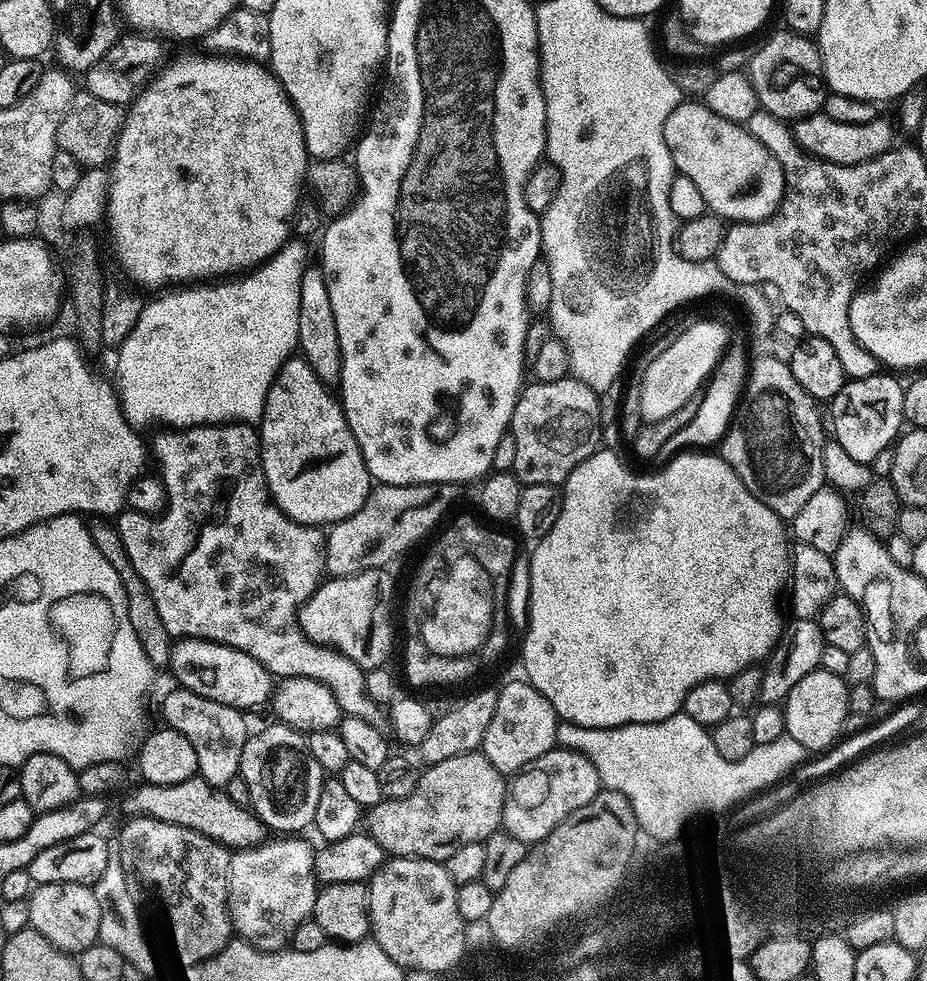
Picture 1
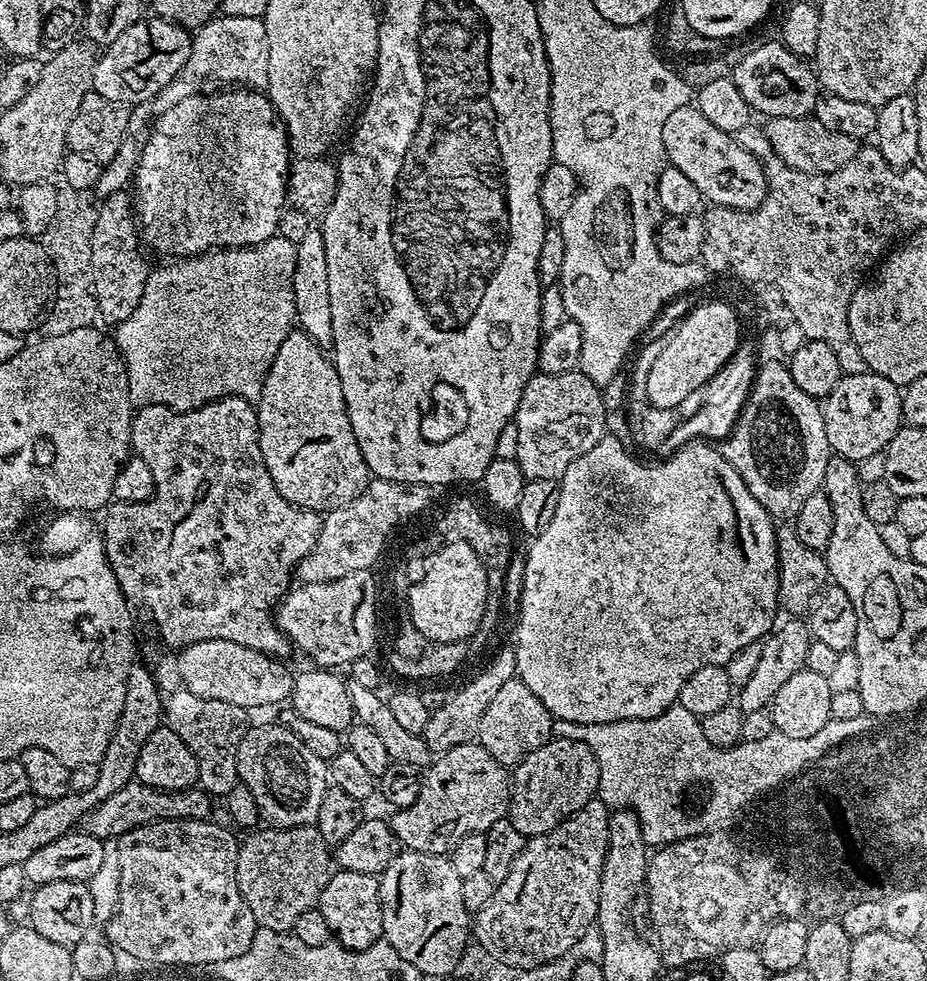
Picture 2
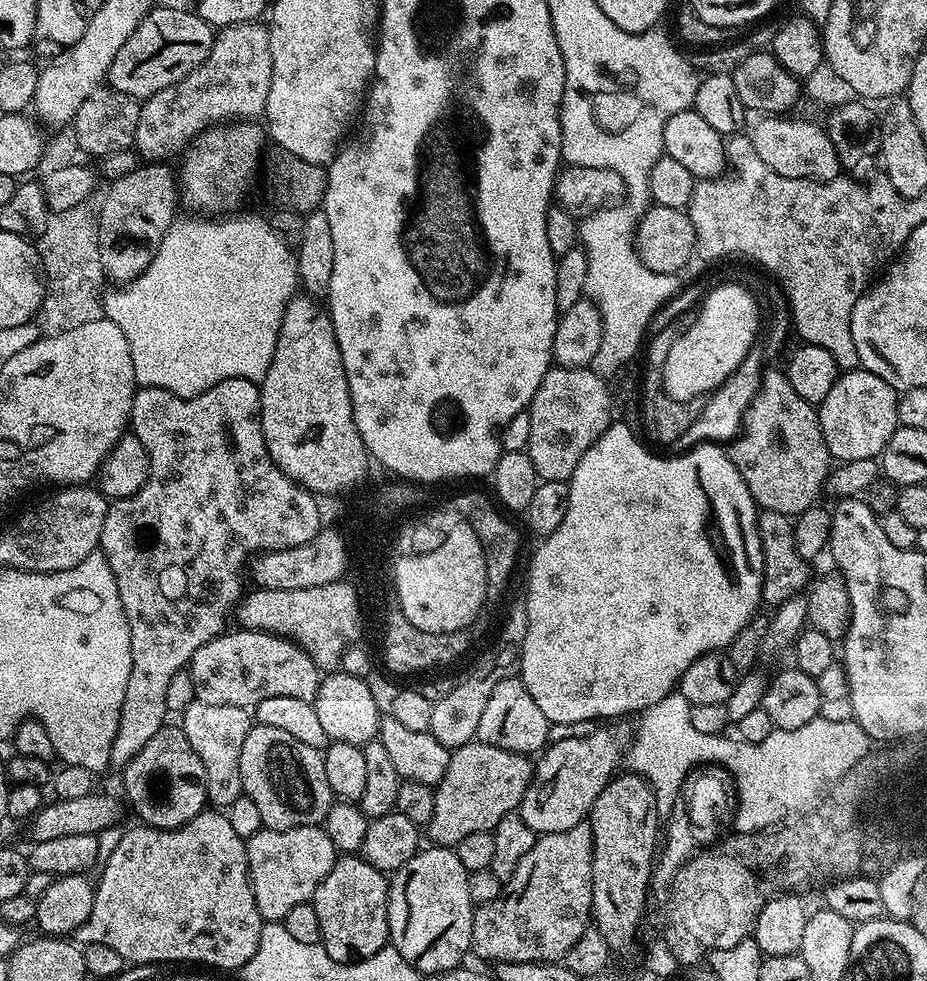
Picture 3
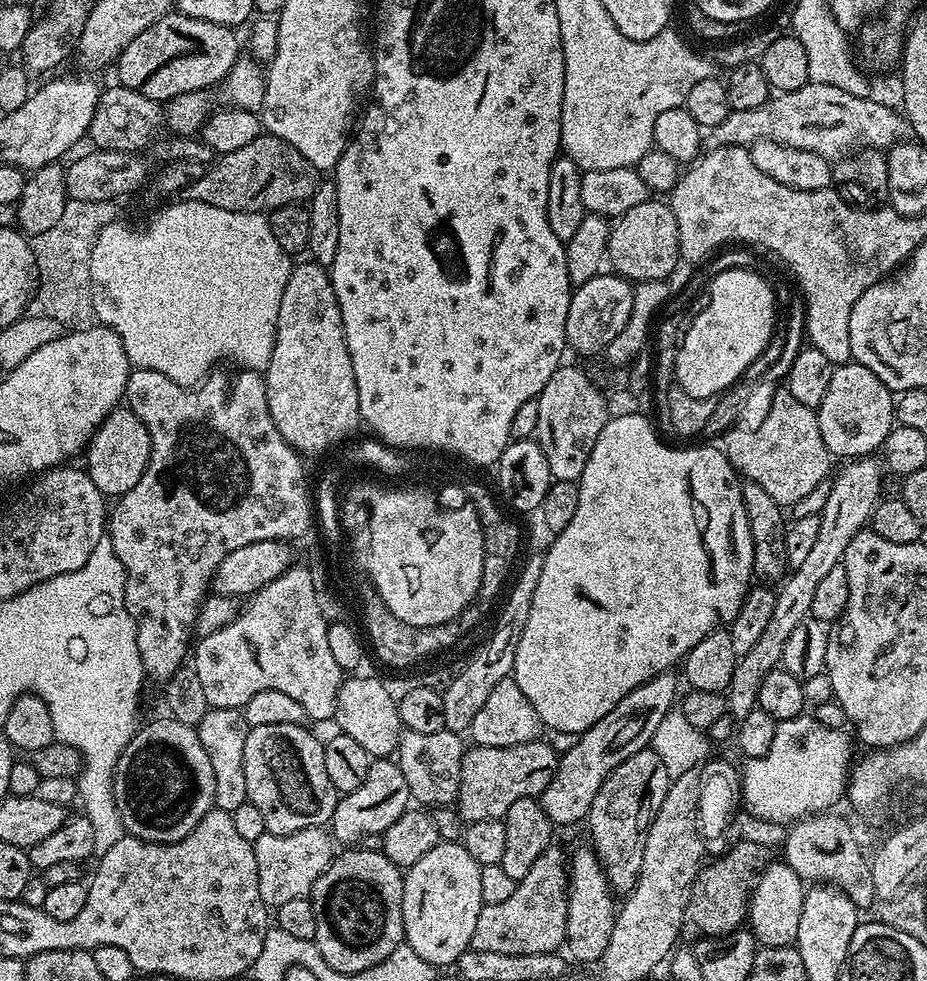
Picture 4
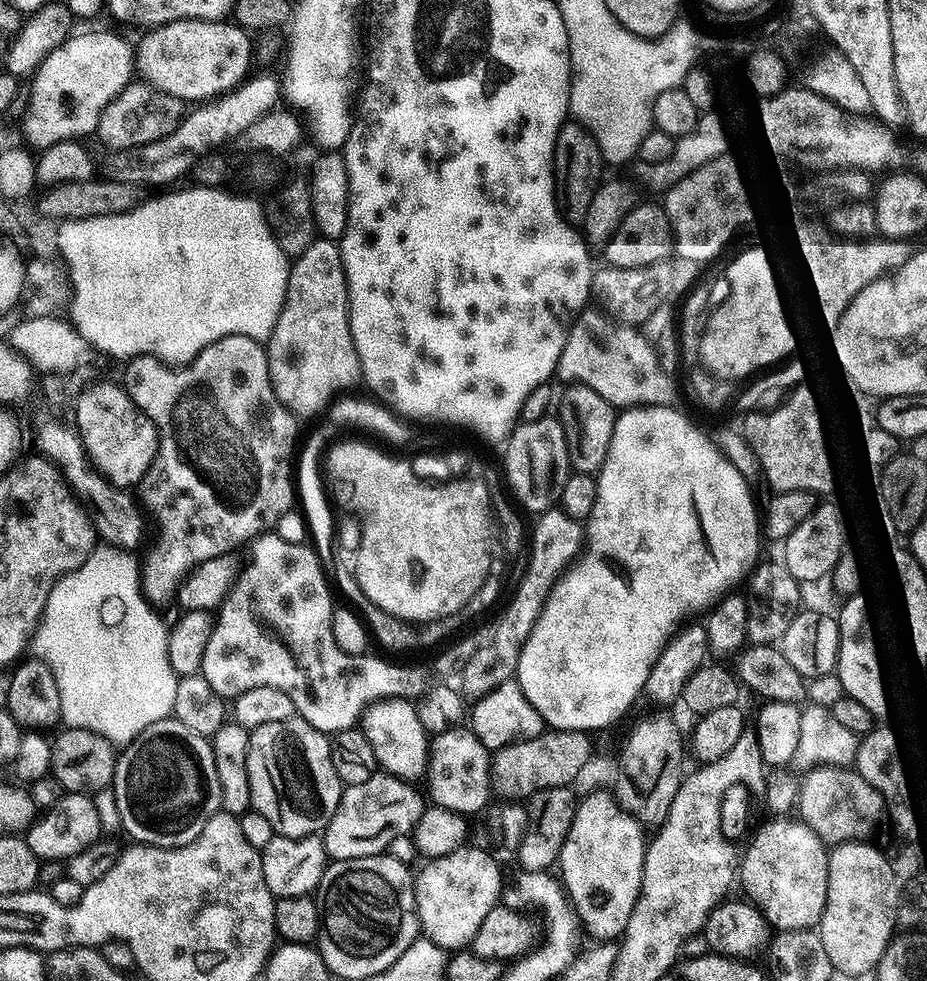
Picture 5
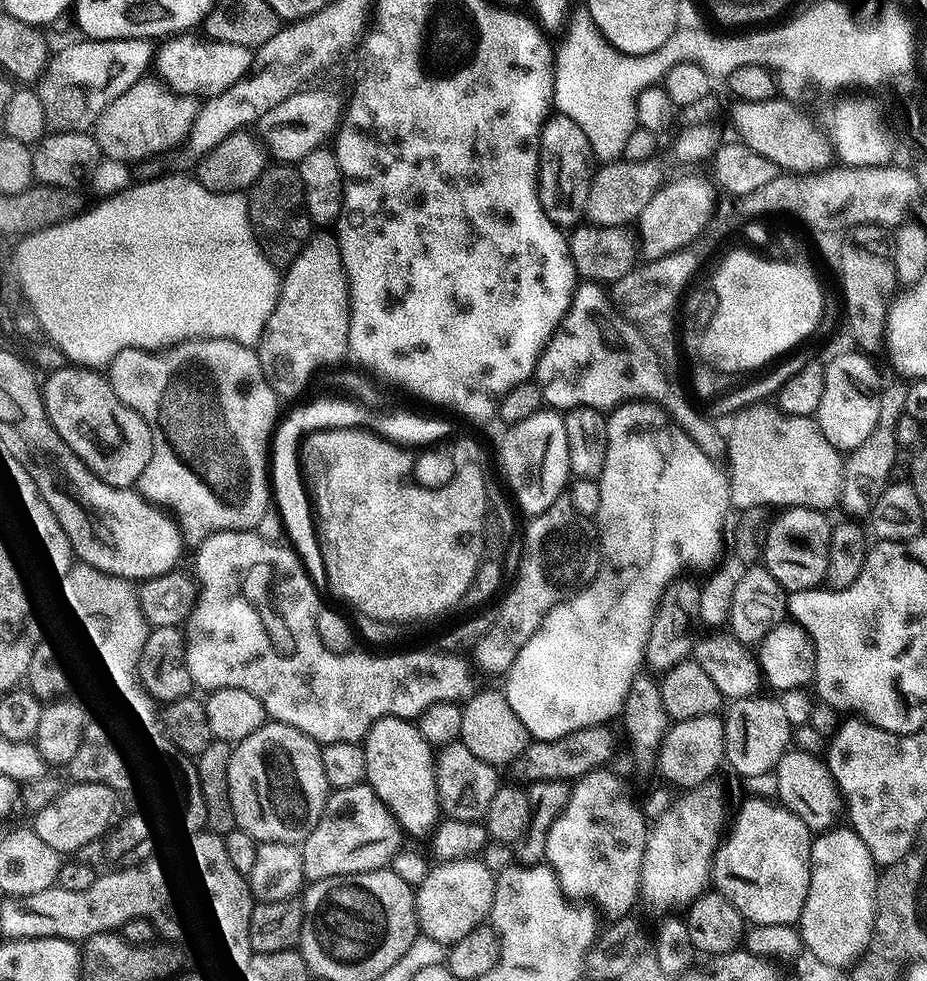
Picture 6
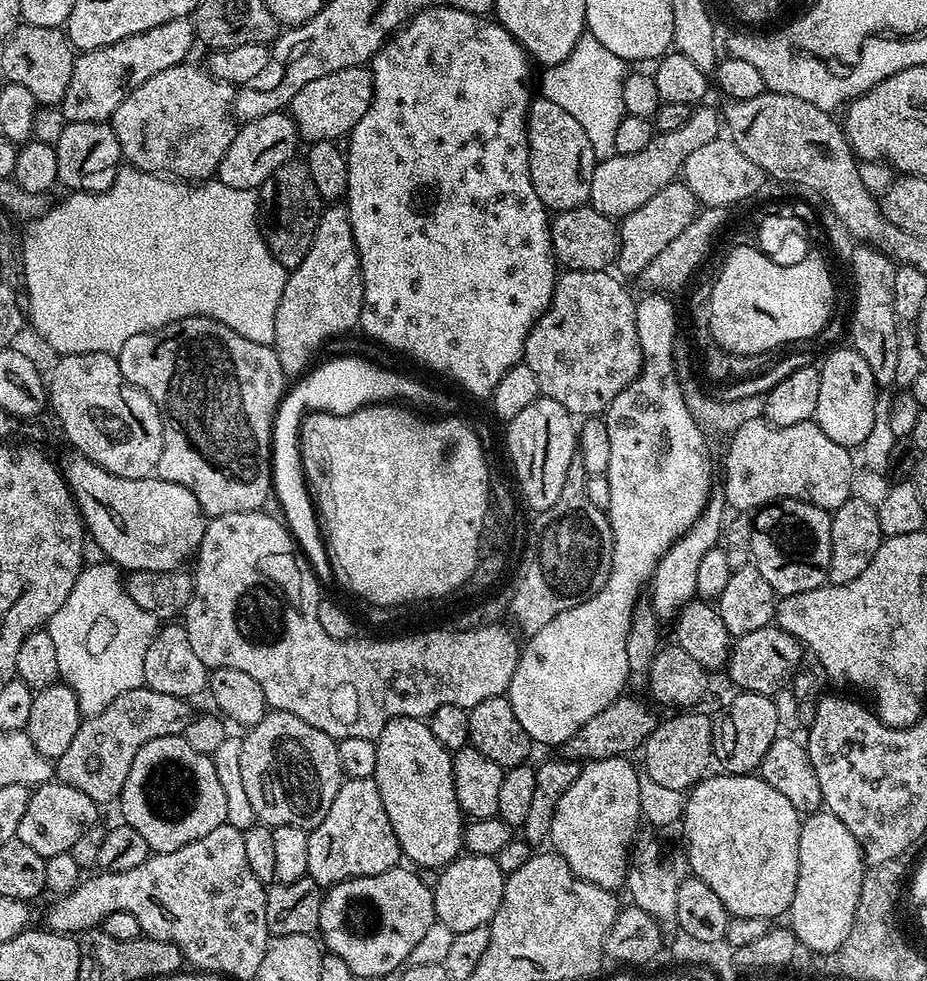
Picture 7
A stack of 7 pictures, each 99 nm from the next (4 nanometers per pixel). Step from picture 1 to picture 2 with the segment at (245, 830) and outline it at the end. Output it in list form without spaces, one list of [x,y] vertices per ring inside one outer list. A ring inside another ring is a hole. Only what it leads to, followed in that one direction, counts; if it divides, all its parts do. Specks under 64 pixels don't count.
[[[139,782],[122,786],[106,798],[84,819],[83,831],[105,842],[115,841],[122,834],[134,830],[143,824],[152,824],[155,820],[207,820],[213,801],[207,792],[199,786],[185,788],[182,792],[163,792]]]

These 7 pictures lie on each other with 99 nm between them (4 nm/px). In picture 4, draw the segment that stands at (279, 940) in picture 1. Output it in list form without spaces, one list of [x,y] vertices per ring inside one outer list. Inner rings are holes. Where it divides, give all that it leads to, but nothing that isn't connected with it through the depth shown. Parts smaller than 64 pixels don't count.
[[[323,827],[298,830],[294,834],[274,834],[267,831],[253,844],[258,866],[258,891],[269,909],[282,906],[293,898],[311,897],[314,882],[330,866],[334,855],[334,841]]]

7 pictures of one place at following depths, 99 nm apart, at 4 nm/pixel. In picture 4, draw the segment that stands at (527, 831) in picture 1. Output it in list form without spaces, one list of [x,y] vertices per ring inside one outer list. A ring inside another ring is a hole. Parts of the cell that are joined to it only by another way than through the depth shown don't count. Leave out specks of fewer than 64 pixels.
[[[669,670],[650,678],[645,684],[639,684],[634,690],[630,690],[630,694],[626,694],[626,698],[622,698],[622,702],[618,702],[618,706],[614,706],[614,710],[610,710],[610,714],[606,714],[585,732],[579,733],[578,738],[573,739],[576,741],[565,752],[562,752],[550,786],[546,786],[546,790],[538,797],[542,810],[546,810],[553,825],[576,824],[579,820],[581,823],[587,817],[590,806],[594,806],[594,798],[598,794],[602,782],[606,782],[608,775],[622,762],[626,762],[626,758],[638,754],[642,749],[651,745],[658,726],[662,726],[662,718],[666,718],[668,713],[673,711],[675,704],[672,703],[675,700],[677,703],[678,692],[676,696],[675,675],[677,676],[675,671]]]

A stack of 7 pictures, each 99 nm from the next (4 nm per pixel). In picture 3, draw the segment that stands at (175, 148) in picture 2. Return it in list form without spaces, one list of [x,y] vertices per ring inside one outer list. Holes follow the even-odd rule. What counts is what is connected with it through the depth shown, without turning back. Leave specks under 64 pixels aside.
[[[221,122],[207,127],[200,133],[183,153],[184,161],[178,164],[178,192],[196,214],[232,214],[244,200],[248,192],[248,183],[257,179],[262,168],[262,153],[266,148],[266,132],[256,122]]]

